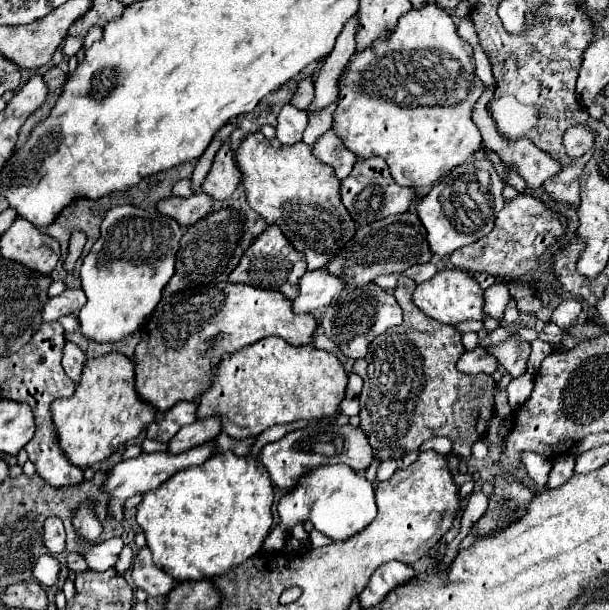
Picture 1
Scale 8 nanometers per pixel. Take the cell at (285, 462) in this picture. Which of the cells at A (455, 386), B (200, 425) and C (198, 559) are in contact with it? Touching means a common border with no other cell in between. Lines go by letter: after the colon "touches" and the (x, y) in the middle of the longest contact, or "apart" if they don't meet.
A: touches (368, 440)
B: apart
C: touches (266, 470)

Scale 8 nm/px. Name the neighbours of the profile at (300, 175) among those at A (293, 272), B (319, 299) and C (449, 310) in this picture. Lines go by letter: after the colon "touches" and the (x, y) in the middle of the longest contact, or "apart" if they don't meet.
A: touches (291, 244)
B: touches (316, 269)
C: apart

